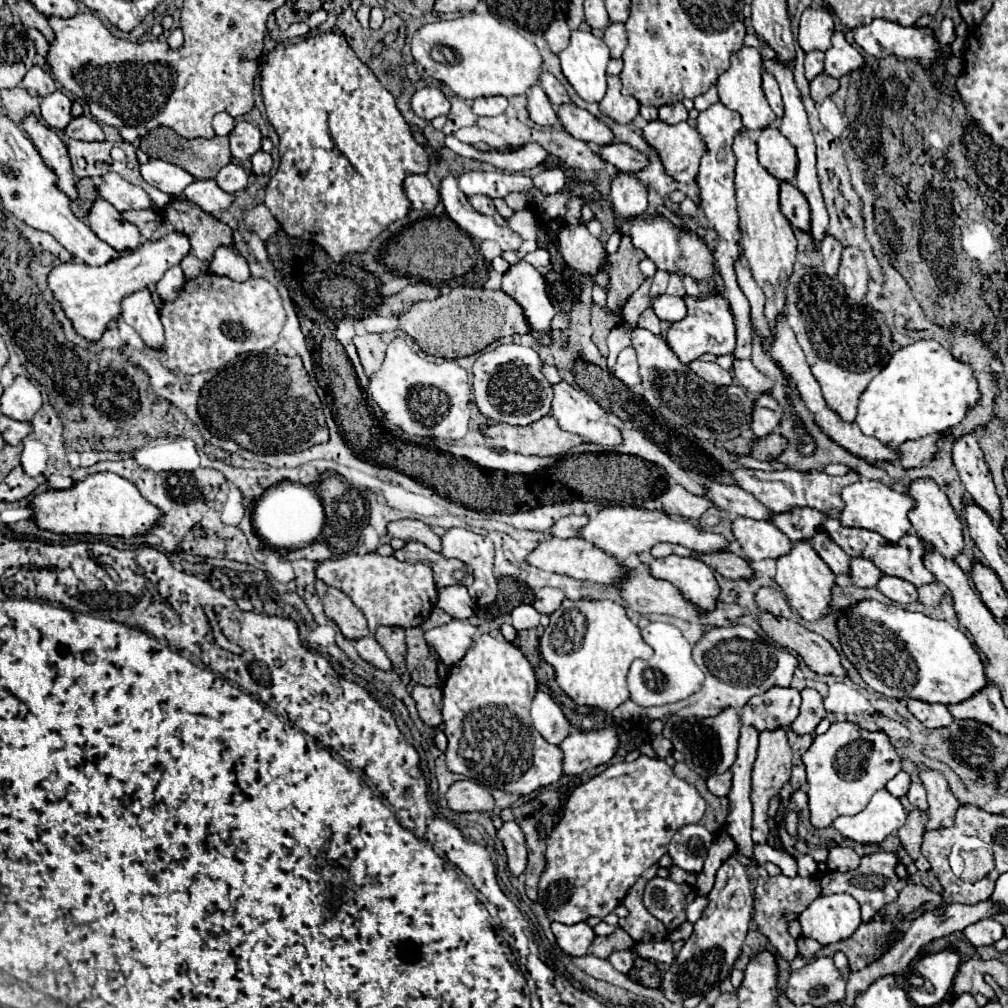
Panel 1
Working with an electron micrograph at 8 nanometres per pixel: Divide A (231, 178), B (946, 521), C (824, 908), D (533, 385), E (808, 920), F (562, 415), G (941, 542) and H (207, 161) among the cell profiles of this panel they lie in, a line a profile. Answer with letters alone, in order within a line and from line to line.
A
B G
C E
D
F
H

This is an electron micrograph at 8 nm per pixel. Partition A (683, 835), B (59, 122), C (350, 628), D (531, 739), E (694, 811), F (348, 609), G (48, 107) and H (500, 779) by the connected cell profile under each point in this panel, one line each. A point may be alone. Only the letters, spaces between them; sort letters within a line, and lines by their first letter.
A
B G
C F
D H
E

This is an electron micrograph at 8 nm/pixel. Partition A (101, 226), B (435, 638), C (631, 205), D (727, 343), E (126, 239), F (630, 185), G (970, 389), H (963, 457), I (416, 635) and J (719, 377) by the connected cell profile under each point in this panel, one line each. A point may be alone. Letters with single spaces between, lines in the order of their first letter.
A E
B
C F
D
G
H
I
J

